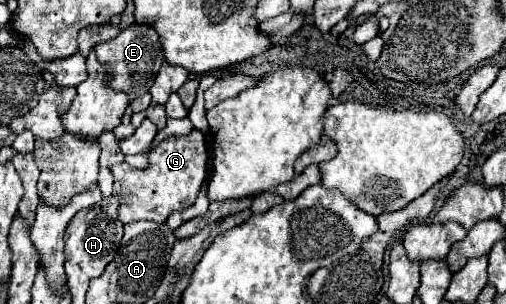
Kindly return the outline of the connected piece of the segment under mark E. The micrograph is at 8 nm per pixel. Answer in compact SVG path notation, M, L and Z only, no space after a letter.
M132 24L130 28L120 32L114 40L98 44L94 48L94 52L96 52L96 58L100 60L100 64L108 66L108 70L106 70L108 76L110 76L108 86L112 90L126 92L130 102L150 90L150 86L154 84L154 78L158 76L158 70L164 62L162 60L162 48L158 44L158 34L154 32L152 26Z

